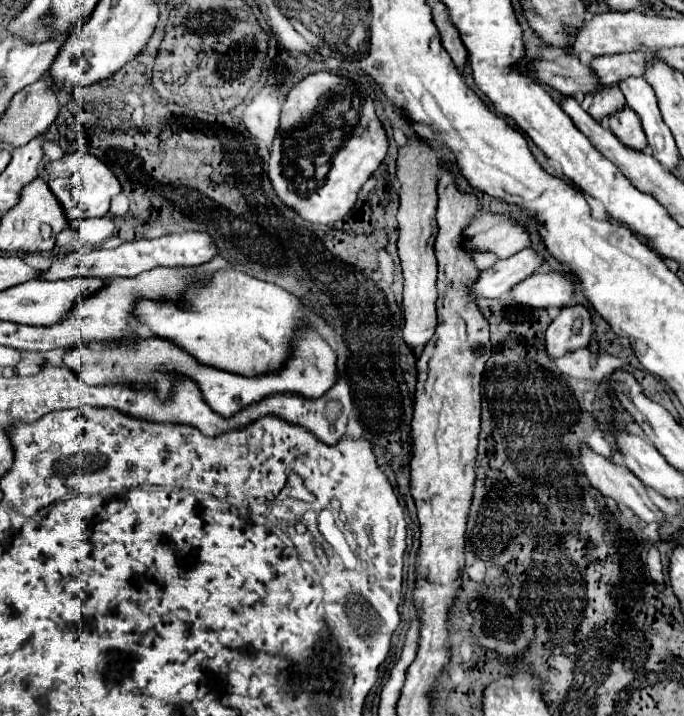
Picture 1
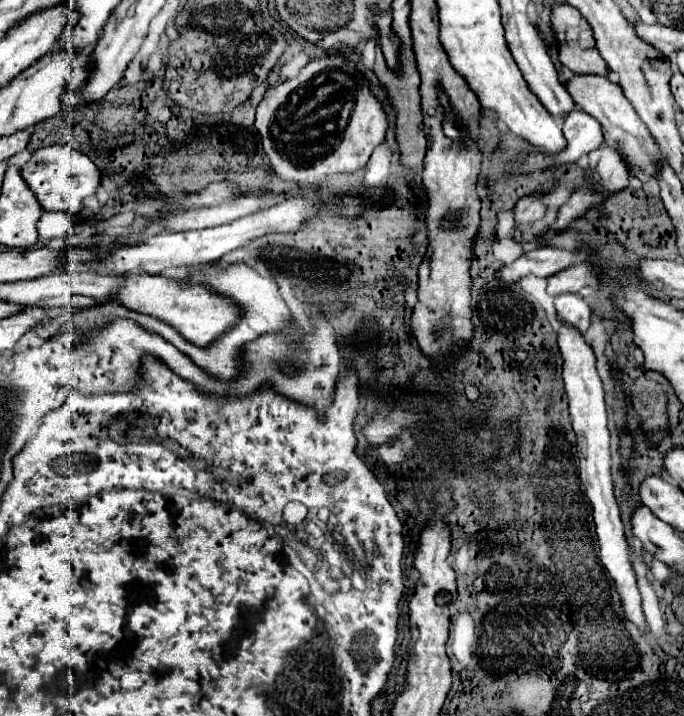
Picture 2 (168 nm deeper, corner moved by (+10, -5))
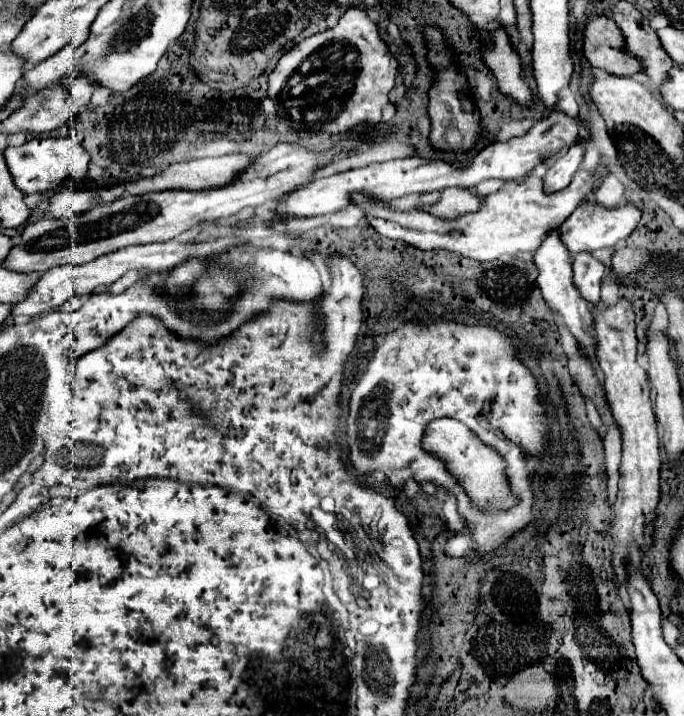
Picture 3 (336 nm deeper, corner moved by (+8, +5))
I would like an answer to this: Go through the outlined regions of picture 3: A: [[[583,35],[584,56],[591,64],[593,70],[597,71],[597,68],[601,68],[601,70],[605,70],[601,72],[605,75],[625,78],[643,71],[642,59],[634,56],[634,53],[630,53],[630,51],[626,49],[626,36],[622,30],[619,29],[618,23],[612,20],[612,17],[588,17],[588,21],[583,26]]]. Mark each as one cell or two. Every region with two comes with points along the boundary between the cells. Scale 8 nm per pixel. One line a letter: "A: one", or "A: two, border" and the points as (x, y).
A: one

